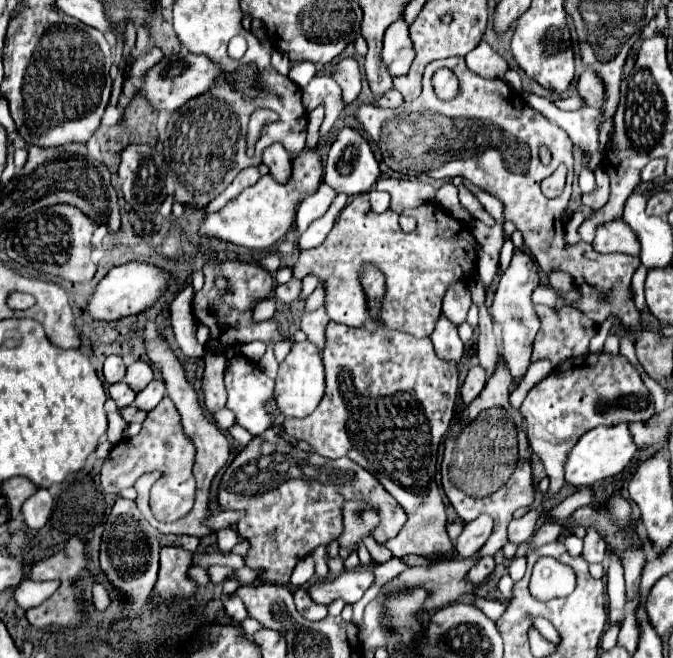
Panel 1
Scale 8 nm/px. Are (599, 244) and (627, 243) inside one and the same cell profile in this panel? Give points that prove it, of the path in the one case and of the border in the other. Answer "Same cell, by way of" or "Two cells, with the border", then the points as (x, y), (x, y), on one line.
Same cell, by way of (601, 247)

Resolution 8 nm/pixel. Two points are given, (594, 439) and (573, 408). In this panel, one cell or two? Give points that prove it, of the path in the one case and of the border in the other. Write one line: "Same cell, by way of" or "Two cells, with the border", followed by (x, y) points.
Two cells, with the border (566, 483), (564, 467), (567, 463), (568, 455), (583, 434), (599, 426), (616, 426), (617, 424), (628, 423)

